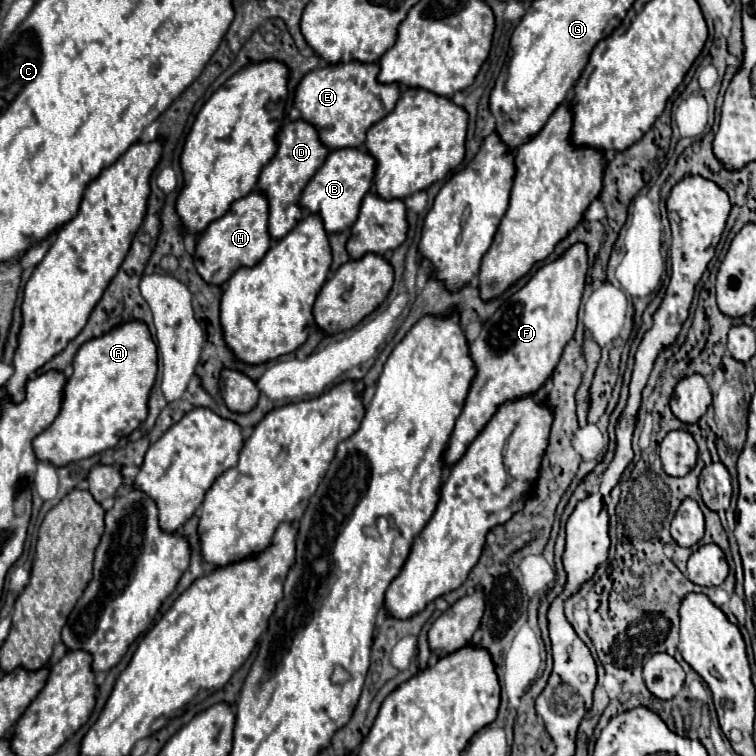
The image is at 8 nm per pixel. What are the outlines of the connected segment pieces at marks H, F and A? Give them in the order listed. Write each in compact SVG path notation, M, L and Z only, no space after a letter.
M256 188L248 196L236 200L222 218L210 222L208 228L198 236L194 266L208 284L220 286L238 268L258 264L268 252L270 242L272 238L268 232L268 198L260 188Z
M572 244L560 258L544 264L536 274L486 320L478 338L470 344L478 374L466 396L464 410L456 420L444 462L450 466L466 452L484 424L494 416L500 404L512 398L534 394L554 372L560 354L576 330L576 314L588 272L586 244Z
M130 320L104 336L88 340L72 364L74 372L64 388L62 410L34 440L38 460L52 462L54 466L90 458L116 446L122 436L136 430L148 416L148 398L158 374L156 344L148 326L140 320Z

